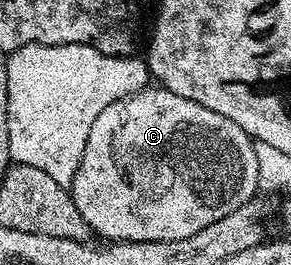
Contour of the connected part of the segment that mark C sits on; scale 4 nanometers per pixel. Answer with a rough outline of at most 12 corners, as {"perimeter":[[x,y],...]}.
{"perimeter":[[162,85],[93,121],[103,241],[181,241],[260,190],[250,135]]}

